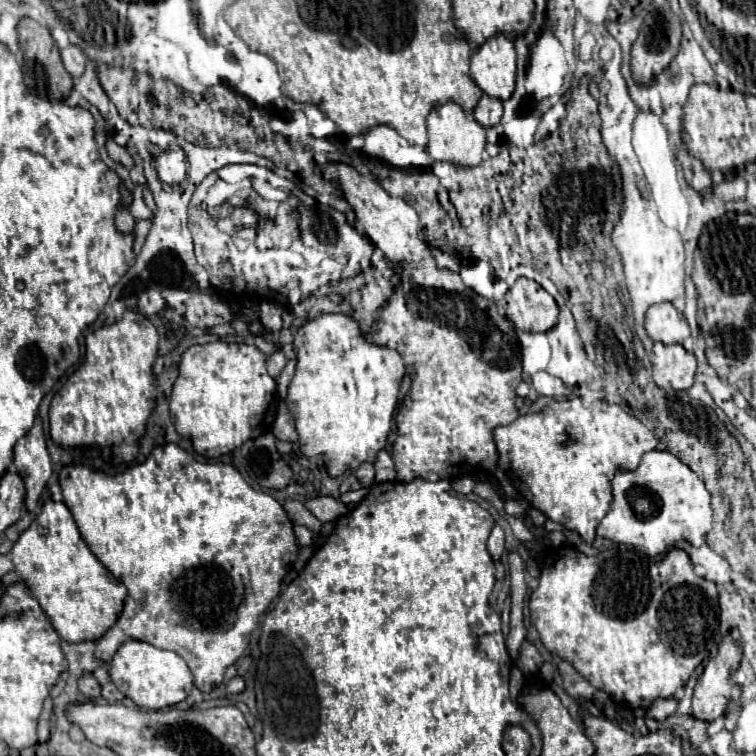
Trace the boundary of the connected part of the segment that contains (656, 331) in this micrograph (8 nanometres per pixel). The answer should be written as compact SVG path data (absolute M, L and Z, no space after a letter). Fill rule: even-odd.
M664 301L652 305L646 311L646 333L652 341L660 341L664 345L676 345L690 335L690 327L686 319L676 311L676 307Z

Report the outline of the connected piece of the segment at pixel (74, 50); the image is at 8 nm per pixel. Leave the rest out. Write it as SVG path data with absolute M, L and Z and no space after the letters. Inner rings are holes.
M66 47L66 49L60 49L60 55L62 55L62 61L64 61L64 67L66 71L72 75L72 77L80 77L86 69L86 55L80 47Z

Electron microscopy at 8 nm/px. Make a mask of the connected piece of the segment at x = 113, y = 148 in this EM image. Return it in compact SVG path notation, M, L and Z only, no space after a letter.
M110 139L110 141L106 143L106 149L108 149L110 157L112 157L114 161L122 163L126 169L132 169L132 167L134 167L134 159L128 155L126 147L122 147L122 145L118 145L118 143L114 143L114 141Z

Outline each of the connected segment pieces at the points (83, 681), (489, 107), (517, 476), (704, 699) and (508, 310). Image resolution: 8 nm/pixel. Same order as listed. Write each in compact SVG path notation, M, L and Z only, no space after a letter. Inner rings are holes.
M84 673L84 675L78 679L78 687L80 687L82 695L86 695L88 699L100 697L100 683L94 679L92 673Z
M484 95L474 109L474 119L484 127L494 127L502 119L502 101Z
M580 397L552 401L540 413L520 415L514 423L494 429L494 441L500 455L498 465L506 473L510 483L516 487L518 495L536 509L540 509L554 523L560 523L570 531L576 531L588 545L596 537L596 525L610 509L610 481L614 477L614 469L636 469L640 457L646 451L656 449L658 445L654 433L640 419L626 413L622 407L610 405L602 399L594 401L592 405L584 405Z
M726 635L718 647L718 655L710 659L700 675L694 699L692 699L692 715L702 721L714 721L724 715L726 705L730 701L732 691L732 675L736 673L742 657L742 647Z
M520 277L504 295L504 315L518 331L548 331L558 321L558 305L536 281Z

